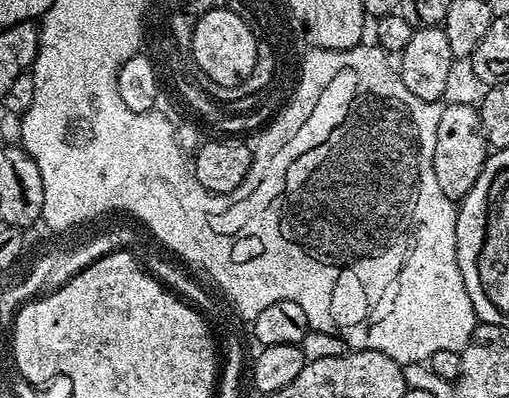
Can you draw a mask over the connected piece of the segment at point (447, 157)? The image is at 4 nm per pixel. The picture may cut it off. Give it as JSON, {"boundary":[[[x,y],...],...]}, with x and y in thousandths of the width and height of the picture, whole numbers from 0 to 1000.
{"boundary":[[[888,256],[882,266],[874,264],[864,281],[861,352],[853,362],[853,445],[861,450],[868,482],[876,482],[876,492],[890,503],[914,497],[923,482],[923,472],[931,472],[961,384],[963,369],[959,354],[951,349],[941,274],[933,264],[917,266],[912,256]]]}

